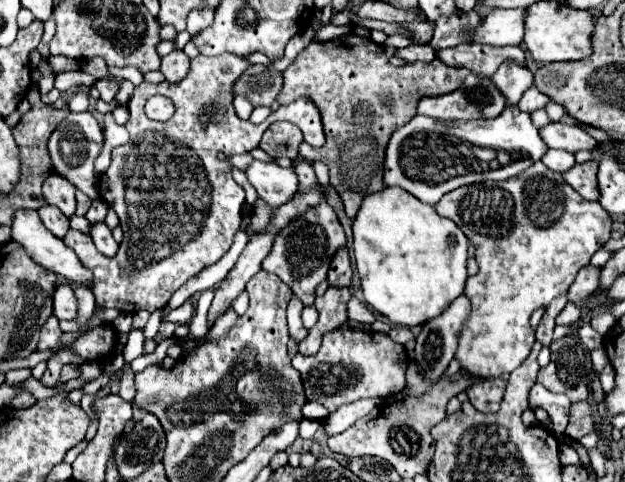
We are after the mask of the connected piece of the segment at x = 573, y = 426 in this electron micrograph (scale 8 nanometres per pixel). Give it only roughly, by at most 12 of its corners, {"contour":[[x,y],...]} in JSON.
{"contour":[[589,402],[571,406],[565,434],[573,440],[595,432]]}

